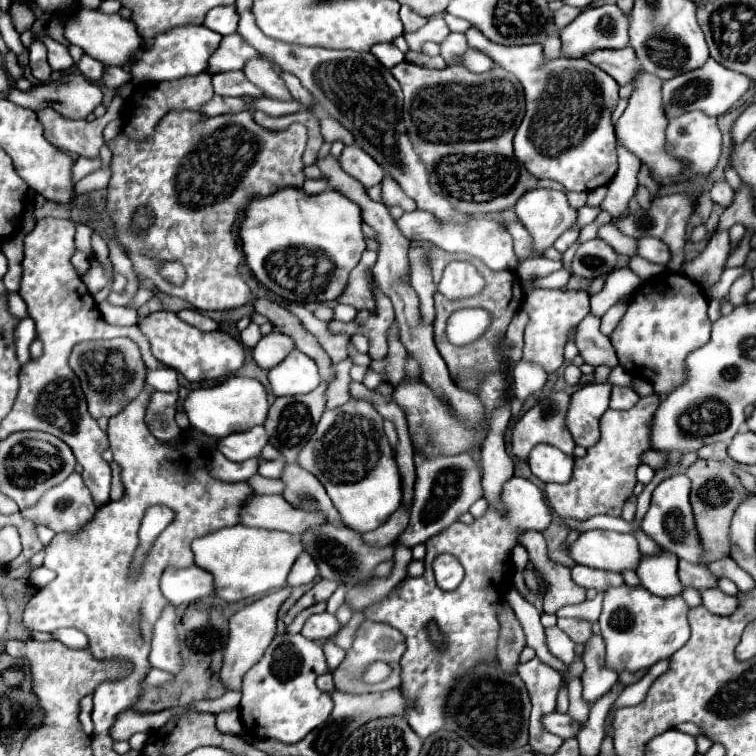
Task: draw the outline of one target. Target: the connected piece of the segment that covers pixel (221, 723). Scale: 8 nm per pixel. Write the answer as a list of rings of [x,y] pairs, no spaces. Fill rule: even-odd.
[[[238,709],[226,711],[216,716],[216,726],[223,733],[241,734],[243,733],[243,725]]]

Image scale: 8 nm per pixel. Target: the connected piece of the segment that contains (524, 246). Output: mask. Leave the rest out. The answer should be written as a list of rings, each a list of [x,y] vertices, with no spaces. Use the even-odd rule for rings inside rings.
[[[516,221],[516,223],[508,225],[508,233],[514,237],[516,255],[520,257],[520,261],[524,261],[524,257],[528,257],[528,249],[532,249],[530,247],[530,235],[528,235],[528,231]]]

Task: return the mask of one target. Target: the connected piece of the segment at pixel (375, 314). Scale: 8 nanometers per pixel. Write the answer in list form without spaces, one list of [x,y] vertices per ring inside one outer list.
[[[372,281],[372,295],[376,301],[374,309],[360,309],[354,321],[350,321],[350,323],[332,321],[330,327],[334,333],[366,335],[370,341],[370,351],[368,351],[370,357],[382,359],[382,349],[386,351],[386,347],[388,347],[388,329],[394,323],[394,311],[390,307],[390,299],[386,299],[384,291],[380,291],[380,287],[376,287],[374,281]]]

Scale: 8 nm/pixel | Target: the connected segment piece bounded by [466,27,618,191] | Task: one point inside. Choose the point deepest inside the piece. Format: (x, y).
(569, 137)

